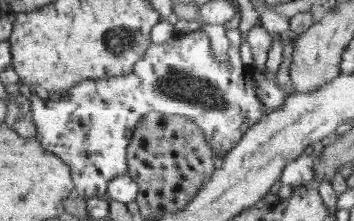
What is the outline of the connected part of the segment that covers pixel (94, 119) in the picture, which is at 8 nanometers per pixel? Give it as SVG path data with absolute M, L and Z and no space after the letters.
M228 30L226 36L230 40L226 63L214 57L210 37L206 31L175 33L164 43L154 43L129 75L82 81L66 93L67 95L62 95L60 99L54 99L54 101L32 95L30 98L32 111L36 127L38 127L36 138L47 152L60 157L71 168L76 182L76 195L86 199L104 196L112 180L129 173L128 147L130 147L135 126L148 113L162 112L170 115L176 113L193 120L207 134L207 139L214 147L216 155L227 155L238 147L244 133L247 133L252 125L258 124L266 115L266 111L264 111L262 101L258 99L258 89L252 75L254 67L242 63L240 41L235 34Z

